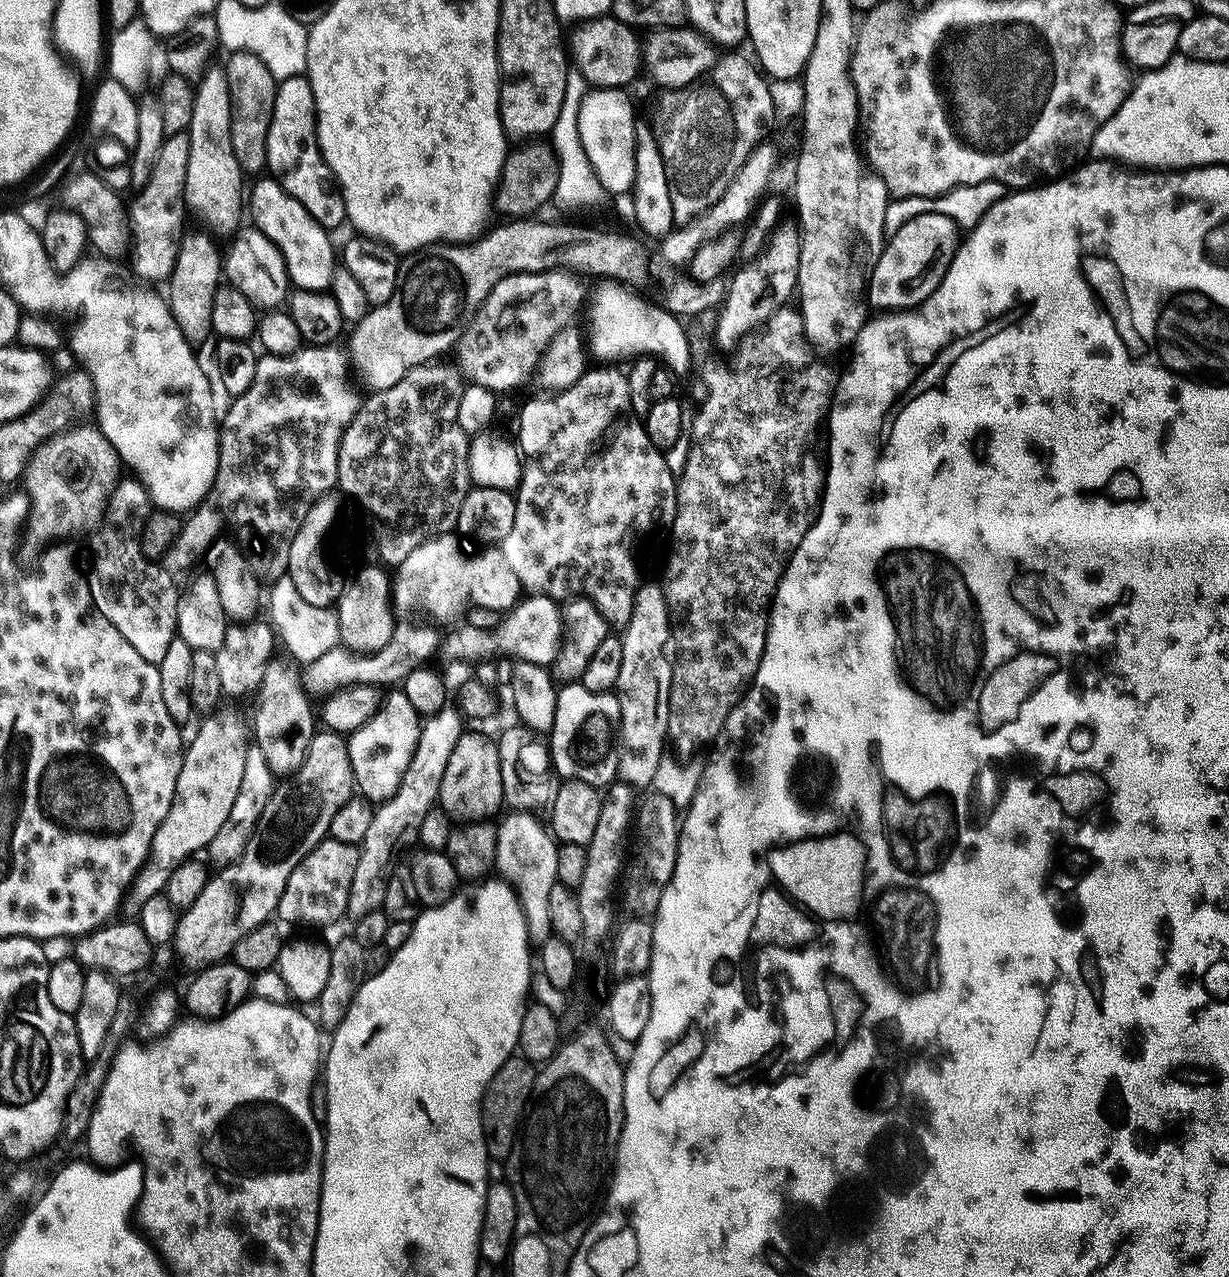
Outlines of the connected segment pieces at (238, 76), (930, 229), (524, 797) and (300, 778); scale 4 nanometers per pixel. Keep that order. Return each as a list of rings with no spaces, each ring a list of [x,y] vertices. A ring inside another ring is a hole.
[[[234,52],[227,57],[228,64],[223,65],[224,77],[228,83],[228,94],[232,103],[232,121],[230,122],[230,142],[234,146],[234,158],[238,158],[245,173],[263,173],[268,163],[266,156],[266,138],[270,130],[270,122],[274,114],[274,98],[276,97],[277,81],[270,70],[266,70],[266,62],[250,52]]]
[[[923,212],[921,216],[910,218],[887,237],[876,267],[870,272],[876,282],[886,282],[888,286],[866,286],[866,288],[888,288],[886,310],[915,307],[943,285],[940,283],[946,280],[948,267],[956,257],[956,249],[961,243],[961,229],[956,221],[951,220],[946,214]]]
[[[523,726],[515,727],[506,729],[501,736],[498,736],[504,804],[512,807],[509,809],[513,813],[527,814],[532,818],[551,817],[558,780],[550,771],[549,745],[538,741],[541,739],[533,735],[529,729]]]
[[[331,730],[317,731],[308,746],[306,758],[294,777],[296,785],[288,796],[288,812],[280,816],[284,824],[284,836],[260,836],[253,834],[244,851],[243,859],[256,860],[256,872],[240,870],[235,873],[240,879],[240,888],[274,892],[279,900],[286,890],[286,882],[294,870],[328,836],[334,814],[354,794],[352,766],[348,757],[348,742],[341,733]]]

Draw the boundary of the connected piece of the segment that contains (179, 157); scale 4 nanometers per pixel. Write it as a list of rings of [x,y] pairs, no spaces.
[[[173,132],[167,137],[156,159],[156,165],[146,186],[135,193],[136,201],[130,204],[130,223],[134,244],[164,244],[170,242],[170,220],[176,220],[174,246],[180,246],[186,232],[186,205],[184,183],[186,166],[190,158],[190,142],[187,132]]]

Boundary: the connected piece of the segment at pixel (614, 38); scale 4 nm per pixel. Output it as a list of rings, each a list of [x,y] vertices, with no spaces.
[[[605,14],[597,18],[585,20],[579,25],[580,28],[572,36],[572,48],[570,44],[570,54],[574,59],[574,68],[580,71],[580,76],[586,83],[592,84],[593,89],[597,88],[618,88],[623,89],[624,84],[628,84],[636,76],[636,70],[640,68],[640,61],[642,54],[640,51],[640,44],[638,38],[633,29],[628,25],[623,24],[620,20],[617,20],[615,16],[611,14]]]

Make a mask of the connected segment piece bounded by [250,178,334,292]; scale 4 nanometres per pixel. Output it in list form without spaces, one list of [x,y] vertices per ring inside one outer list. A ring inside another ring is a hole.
[[[265,178],[250,188],[250,212],[252,208],[251,223],[259,228],[274,246],[282,254],[284,264],[288,268],[289,281],[297,289],[305,292],[325,291],[332,283],[332,270],[334,261],[332,261],[332,244],[328,241],[329,233],[282,186],[277,180]]]

